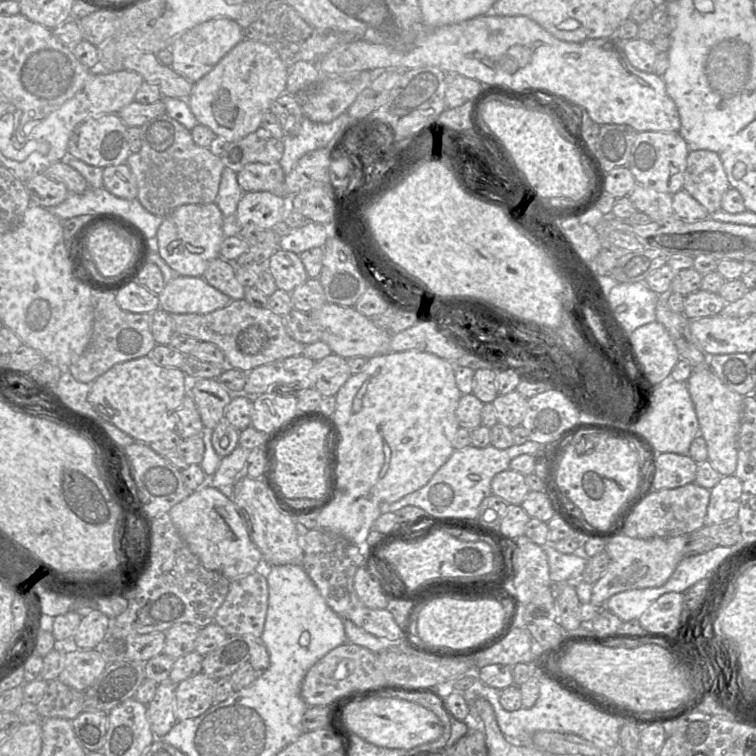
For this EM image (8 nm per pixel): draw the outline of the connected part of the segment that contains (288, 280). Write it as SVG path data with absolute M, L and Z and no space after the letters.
M278 249L266 266L274 277L278 289L288 293L309 278L300 255L292 251Z

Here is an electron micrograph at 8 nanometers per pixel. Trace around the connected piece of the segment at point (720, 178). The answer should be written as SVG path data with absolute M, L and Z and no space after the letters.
M710 150L689 152L683 190L705 207L709 216L721 209L722 197L729 188L718 153Z

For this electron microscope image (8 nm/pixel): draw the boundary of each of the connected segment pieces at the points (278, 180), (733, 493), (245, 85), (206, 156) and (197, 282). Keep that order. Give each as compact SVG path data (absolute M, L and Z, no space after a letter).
M249 163L237 173L243 192L266 191L288 199L291 197L285 184L280 163Z
M735 475L722 476L720 481L710 490L704 526L720 524L736 517L741 494L742 484Z
M243 39L208 74L194 83L187 103L198 124L233 143L261 127L262 117L271 104L286 93L287 78L288 67L274 48Z
M166 114L141 126L141 149L137 153L131 153L126 163L137 181L137 199L150 213L163 217L184 204L215 203L222 172L225 168L219 156L214 155L209 148L196 145L191 131Z
M177 274L159 294L160 308L170 314L208 314L226 307L232 299L211 286L203 277L189 277Z

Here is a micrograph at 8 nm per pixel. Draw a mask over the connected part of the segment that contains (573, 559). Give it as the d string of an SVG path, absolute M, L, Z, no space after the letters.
M546 544L543 547L548 560L551 585L573 583L580 579L580 576L586 567L587 559L589 558L585 553L574 552L571 554L564 554L557 551L553 544Z

